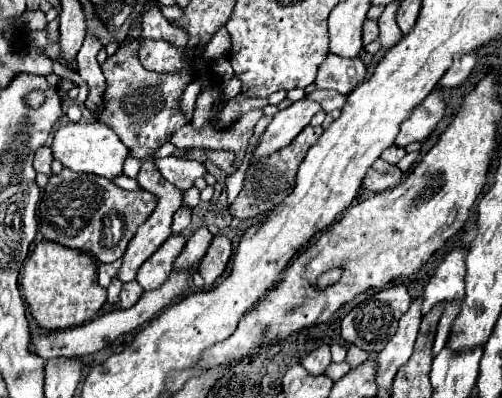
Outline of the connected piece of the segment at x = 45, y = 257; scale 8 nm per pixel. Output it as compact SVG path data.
M49 241L37 243L31 257L27 259L27 263L23 267L21 289L23 289L25 301L29 305L29 311L31 311L33 319L39 323L39 327L43 327L47 331L57 331L57 329L67 329L67 327L75 327L85 321L91 321L93 315L97 315L97 311L107 301L107 291L97 285L95 273L97 273L97 261L91 255L63 247L63 245L55 245L53 241L51 243Z

